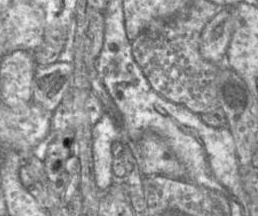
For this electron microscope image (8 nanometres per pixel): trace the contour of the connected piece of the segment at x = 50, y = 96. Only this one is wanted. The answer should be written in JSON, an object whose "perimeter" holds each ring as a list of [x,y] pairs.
{"perimeter":[[[59,60],[46,66],[37,66],[32,86],[32,102],[47,111],[54,111],[69,91],[74,66],[70,60]]]}

